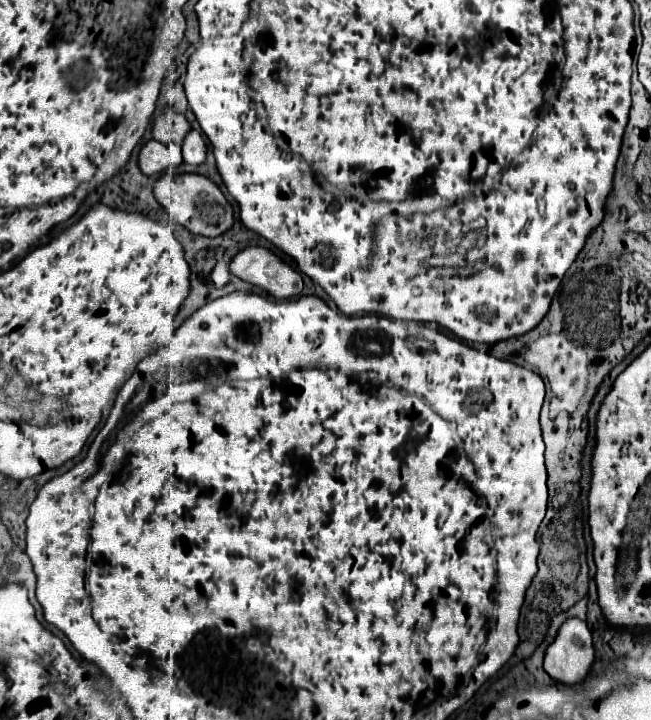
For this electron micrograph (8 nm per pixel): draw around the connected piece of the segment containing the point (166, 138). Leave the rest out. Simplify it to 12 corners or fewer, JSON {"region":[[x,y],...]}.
{"region":[[172,109],[152,121],[152,137],[180,145],[190,123]]}

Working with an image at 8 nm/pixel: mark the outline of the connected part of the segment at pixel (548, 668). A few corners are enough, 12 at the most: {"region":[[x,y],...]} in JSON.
{"region":[[566,619],[544,653],[560,683],[582,681],[594,661],[592,635]]}

